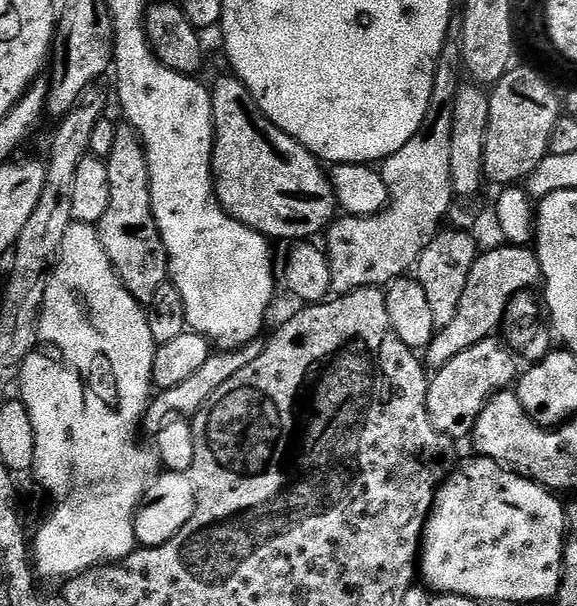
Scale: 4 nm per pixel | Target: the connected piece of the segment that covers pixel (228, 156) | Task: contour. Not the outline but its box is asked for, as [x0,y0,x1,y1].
[210,73,338,241]

